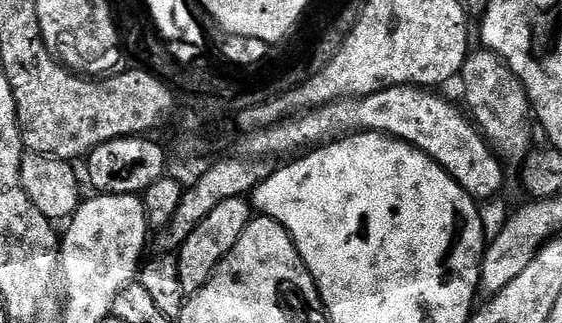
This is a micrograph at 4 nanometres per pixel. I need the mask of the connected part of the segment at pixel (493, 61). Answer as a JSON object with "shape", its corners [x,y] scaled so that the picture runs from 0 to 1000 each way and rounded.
{"shape":[[[868,152],[854,155],[843,155],[827,186],[827,204],[820,211],[819,241],[827,245],[827,307],[835,316],[836,331],[833,341],[845,372],[847,390],[886,458],[890,458],[888,452],[900,455],[900,483],[897,480],[900,495],[904,495],[902,489],[920,492],[918,498],[932,495],[945,455],[941,440],[948,430],[948,393],[952,406],[952,381],[945,365],[941,294],[920,229],[895,183]]]}

